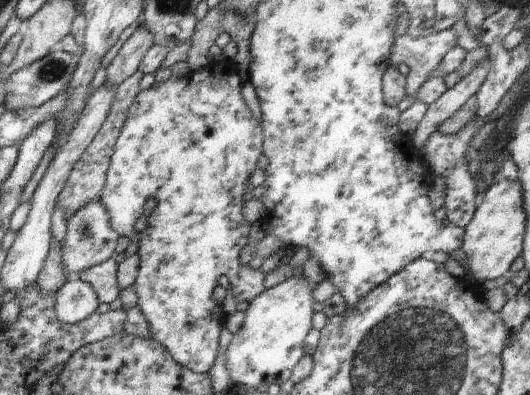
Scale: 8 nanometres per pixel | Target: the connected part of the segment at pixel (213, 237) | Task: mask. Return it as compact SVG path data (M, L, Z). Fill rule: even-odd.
M212 62L206 68L198 72L190 72L182 78L170 78L164 84L156 84L136 98L136 104L132 106L132 112L126 116L126 126L124 132L116 144L116 156L112 156L112 168L108 172L108 188L102 192L102 204L110 212L110 222L112 228L120 234L120 238L130 238L130 242L138 242L138 256L140 256L140 272L136 280L136 292L140 296L140 310L146 316L152 336L156 342L160 342L176 362L180 362L184 368L192 370L194 374L210 374L214 370L214 364L218 360L218 350L220 350L220 330L226 326L226 314L224 314L224 304L218 304L214 300L218 280L220 276L228 278L228 284L232 288L232 294L236 302L250 302L258 298L266 290L266 274L262 270L250 268L242 264L242 248L250 240L250 228L252 224L244 216L244 202L250 198L250 178L258 168L258 158L264 154L264 132L262 132L262 122L258 122L248 104L244 102L242 96L242 82L238 76L238 68L234 62Z

